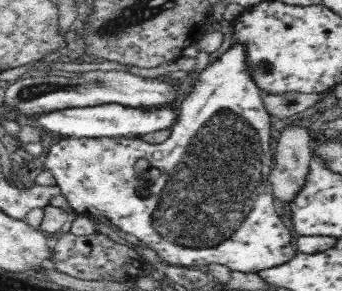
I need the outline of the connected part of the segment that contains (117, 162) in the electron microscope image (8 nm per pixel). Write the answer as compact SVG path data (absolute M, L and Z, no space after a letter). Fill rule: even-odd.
M235 41L217 61L199 71L196 74L198 82L182 101L177 121L173 121L171 133L163 143L152 144L128 136L64 137L50 147L42 166L54 175L56 185L73 211L102 219L114 229L137 237L171 265L191 268L216 263L227 266L231 271L253 273L286 264L298 250L291 245L291 231L277 216L273 206L270 173L274 168L274 157L271 152L270 114L248 65L244 43ZM139 159L149 163L148 170L135 171L135 163ZM241 175L253 175L253 183L245 185Z

